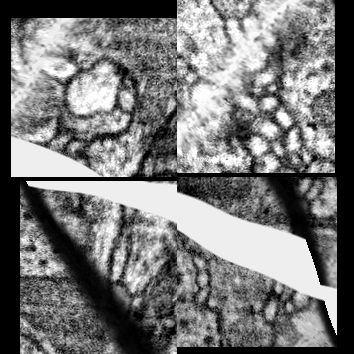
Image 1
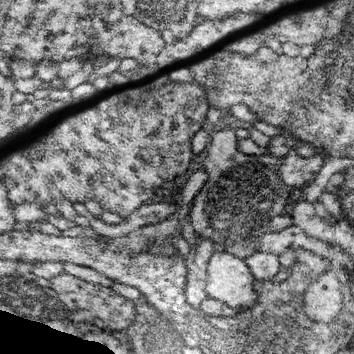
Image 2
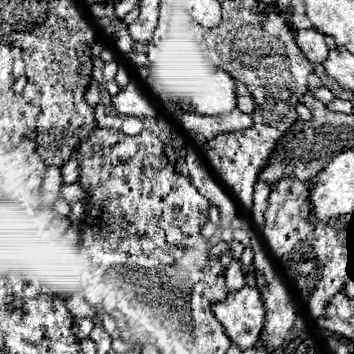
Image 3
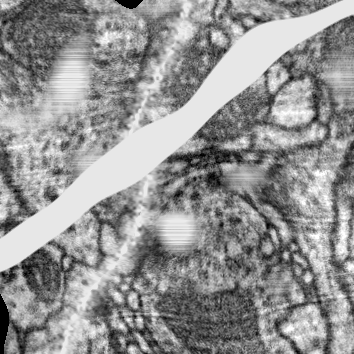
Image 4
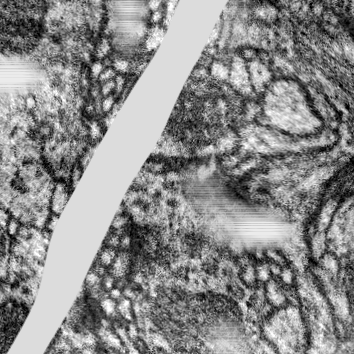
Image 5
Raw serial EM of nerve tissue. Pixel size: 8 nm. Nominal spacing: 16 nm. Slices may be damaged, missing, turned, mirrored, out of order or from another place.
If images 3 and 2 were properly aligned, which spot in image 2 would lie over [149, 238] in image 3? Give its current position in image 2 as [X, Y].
[92, 137]

